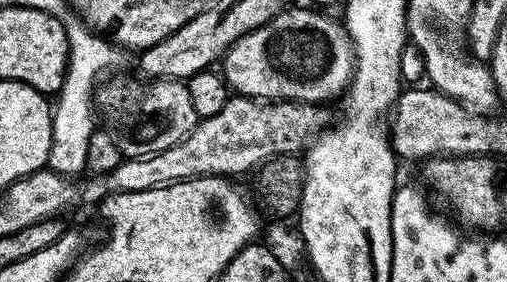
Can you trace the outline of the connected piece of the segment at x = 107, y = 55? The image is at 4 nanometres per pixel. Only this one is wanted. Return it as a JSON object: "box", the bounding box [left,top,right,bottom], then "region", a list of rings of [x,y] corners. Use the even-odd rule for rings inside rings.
{"box":[46,19,119,178],"region":[[[73,19],[65,21],[70,43],[70,62],[66,65],[66,81],[62,83],[62,91],[57,93],[56,103],[52,108],[52,146],[46,159],[49,171],[59,172],[62,176],[71,178],[77,177],[77,172],[85,169],[89,138],[96,129],[94,108],[90,102],[95,99],[96,85],[100,80],[98,75],[117,66],[119,52],[105,35],[87,28],[81,19]]]}

